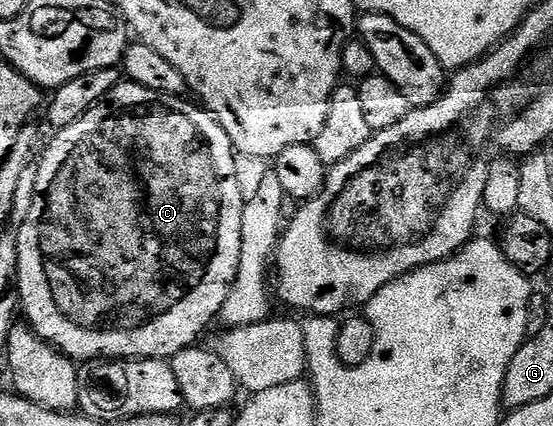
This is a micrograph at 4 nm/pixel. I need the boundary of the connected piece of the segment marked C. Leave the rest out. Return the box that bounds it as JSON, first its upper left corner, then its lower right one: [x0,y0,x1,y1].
[17,81,244,361]

